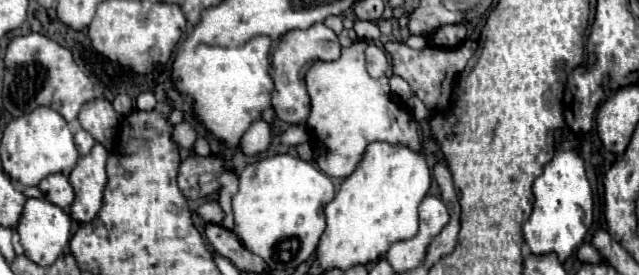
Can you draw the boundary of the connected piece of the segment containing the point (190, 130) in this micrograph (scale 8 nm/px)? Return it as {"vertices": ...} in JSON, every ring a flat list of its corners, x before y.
{"vertices":[[182,122,178,126,174,126,174,142,186,150,190,150,196,142,196,130,194,126,190,126,188,122]]}

